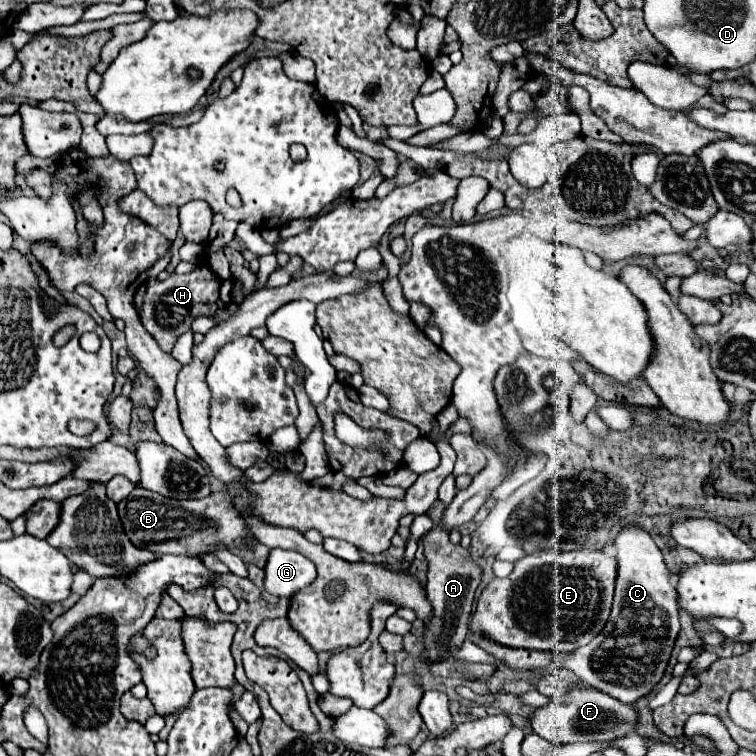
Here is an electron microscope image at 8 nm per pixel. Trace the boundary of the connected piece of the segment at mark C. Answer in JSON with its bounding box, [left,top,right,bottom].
[560,525,680,703]

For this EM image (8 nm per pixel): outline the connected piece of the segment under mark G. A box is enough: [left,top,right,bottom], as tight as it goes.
[264,549,316,597]

